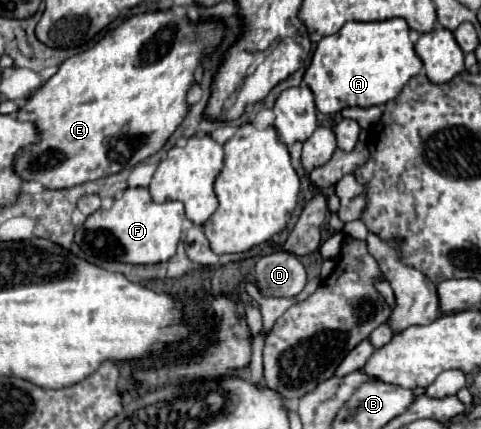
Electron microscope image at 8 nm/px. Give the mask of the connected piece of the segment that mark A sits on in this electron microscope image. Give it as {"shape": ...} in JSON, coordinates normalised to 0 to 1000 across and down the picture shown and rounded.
{"shape":[[[836,42],[798,51],[723,51],[711,79],[674,84],[632,172],[669,266],[699,266],[728,247],[794,247],[819,233],[840,196],[877,163],[877,140],[852,98],[852,65]]]}

